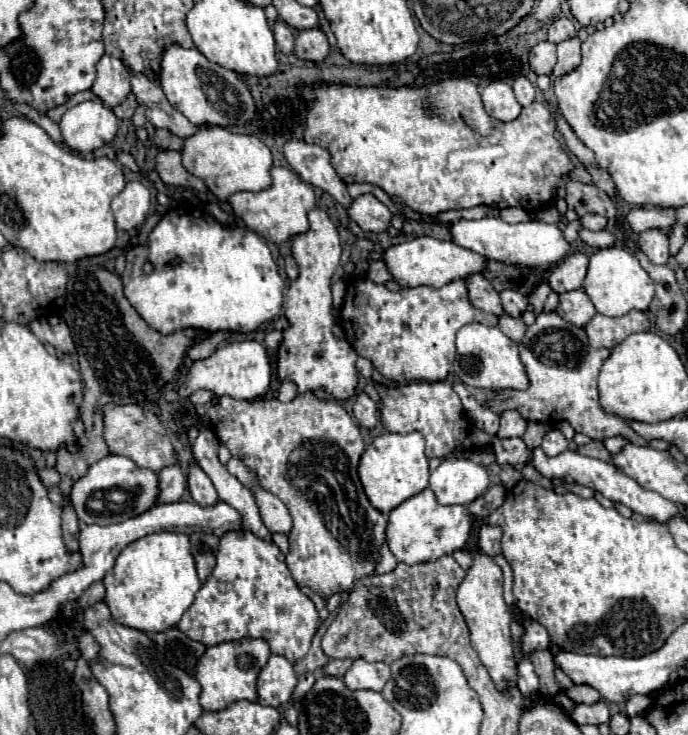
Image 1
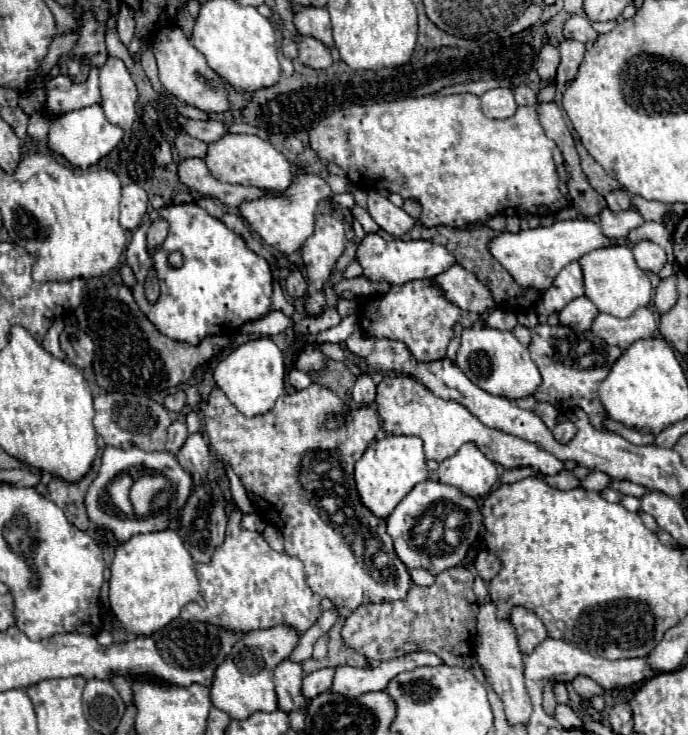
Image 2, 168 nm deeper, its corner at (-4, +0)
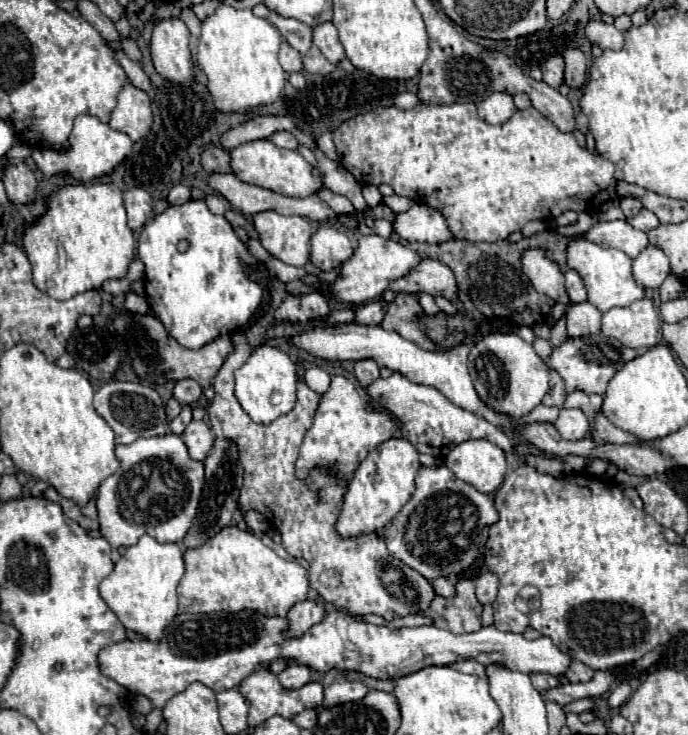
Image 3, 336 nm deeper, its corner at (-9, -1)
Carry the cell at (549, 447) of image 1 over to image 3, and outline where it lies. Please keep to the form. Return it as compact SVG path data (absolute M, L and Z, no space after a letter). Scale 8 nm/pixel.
M561 409L555 427L563 439L579 441L589 435L589 421L581 409Z

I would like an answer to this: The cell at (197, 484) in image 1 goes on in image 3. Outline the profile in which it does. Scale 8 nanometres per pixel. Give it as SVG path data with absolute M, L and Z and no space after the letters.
M191 421L183 433L183 441L187 445L187 451L189 451L189 457L195 459L195 461L205 461L211 447L213 447L213 441L215 441L215 435L211 433L209 425L205 421Z

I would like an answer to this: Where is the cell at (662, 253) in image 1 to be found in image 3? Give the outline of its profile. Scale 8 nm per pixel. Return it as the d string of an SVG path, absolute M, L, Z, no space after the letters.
M649 245L633 259L633 277L645 289L657 289L669 273L669 257L661 247Z

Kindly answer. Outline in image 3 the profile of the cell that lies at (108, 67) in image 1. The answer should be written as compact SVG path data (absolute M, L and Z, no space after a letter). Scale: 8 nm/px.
M131 81L117 93L117 105L111 113L109 125L117 131L123 131L131 137L131 141L143 139L153 123L151 103L145 91L137 89Z

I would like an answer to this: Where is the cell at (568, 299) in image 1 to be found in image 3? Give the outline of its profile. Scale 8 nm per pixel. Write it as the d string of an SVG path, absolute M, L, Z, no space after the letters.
M589 301L575 303L567 309L567 333L569 337L587 337L599 333L601 311Z

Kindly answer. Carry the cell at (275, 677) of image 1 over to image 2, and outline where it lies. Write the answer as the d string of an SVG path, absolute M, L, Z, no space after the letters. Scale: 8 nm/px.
M284 660L276 666L274 672L274 684L278 694L278 706L284 712L304 712L308 706L308 700L302 696L302 666L290 660Z

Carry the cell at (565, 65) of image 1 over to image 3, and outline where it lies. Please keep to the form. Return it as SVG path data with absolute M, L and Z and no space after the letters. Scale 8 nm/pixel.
M567 49L563 53L565 59L565 83L571 89L579 89L587 81L587 57L581 49Z

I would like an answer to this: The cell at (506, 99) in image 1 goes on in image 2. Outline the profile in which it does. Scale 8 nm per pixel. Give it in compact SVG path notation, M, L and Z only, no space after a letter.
M492 88L480 96L480 102L486 118L510 118L518 108L508 88Z

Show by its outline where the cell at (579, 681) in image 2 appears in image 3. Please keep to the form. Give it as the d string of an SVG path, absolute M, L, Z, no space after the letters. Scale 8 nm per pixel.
M573 661L571 663L571 667L567 669L567 679L571 681L571 683L587 683L587 681L591 681L591 677L593 677L593 669L591 667L585 667L583 663L579 663L579 661Z

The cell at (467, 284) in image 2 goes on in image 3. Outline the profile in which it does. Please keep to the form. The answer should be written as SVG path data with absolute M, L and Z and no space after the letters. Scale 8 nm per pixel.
M425 259L409 275L393 281L389 285L393 293L429 293L433 297L445 297L449 301L459 299L459 287L455 275L445 263L435 259Z

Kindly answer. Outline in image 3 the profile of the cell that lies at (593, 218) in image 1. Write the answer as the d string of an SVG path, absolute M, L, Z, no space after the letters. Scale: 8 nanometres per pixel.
M641 209L635 217L629 217L627 223L631 227L637 227L639 231L651 231L651 229L655 229L659 225L659 219L655 217L655 213L651 213L647 209Z

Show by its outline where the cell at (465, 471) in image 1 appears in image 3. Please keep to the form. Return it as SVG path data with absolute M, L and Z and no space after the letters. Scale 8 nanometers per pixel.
M471 439L455 445L447 455L445 465L457 475L457 479L487 495L499 489L507 471L503 451L487 439Z

